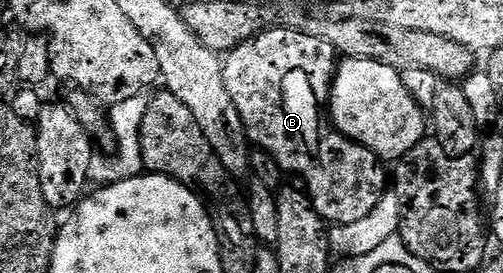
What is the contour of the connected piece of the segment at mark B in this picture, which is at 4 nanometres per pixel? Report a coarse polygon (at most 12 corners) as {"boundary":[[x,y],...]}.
{"boundary":[[266,28],[223,58],[250,143],[333,226],[386,194],[385,166],[338,132],[339,56]]}

